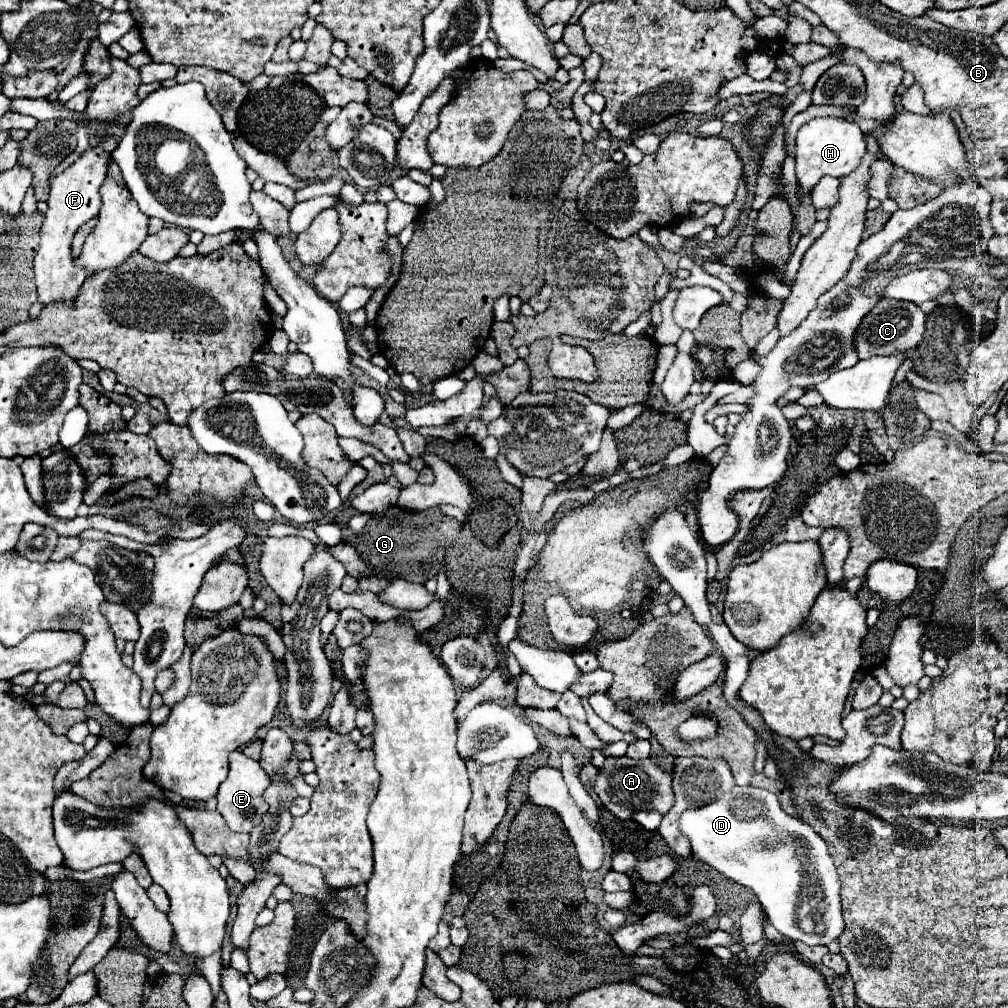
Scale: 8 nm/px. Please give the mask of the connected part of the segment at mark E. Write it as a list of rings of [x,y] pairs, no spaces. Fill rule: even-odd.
[[[241,751],[231,753],[229,757],[229,775],[227,779],[219,785],[219,793],[217,793],[217,811],[223,815],[223,819],[227,821],[229,829],[235,833],[251,833],[251,829],[255,825],[261,823],[261,817],[267,813],[267,803],[263,799],[265,789],[269,787],[271,779],[269,775],[261,769],[261,765],[249,757],[245,757]]]

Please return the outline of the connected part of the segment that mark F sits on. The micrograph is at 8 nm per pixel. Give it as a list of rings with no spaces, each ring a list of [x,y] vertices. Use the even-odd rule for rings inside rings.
[[[107,137],[107,141],[99,141],[99,145],[83,151],[75,163],[71,163],[63,173],[55,175],[51,179],[51,195],[49,195],[49,209],[45,213],[45,221],[41,227],[41,245],[35,255],[35,283],[37,283],[37,295],[39,303],[43,307],[53,305],[53,303],[65,303],[71,305],[75,297],[79,295],[79,289],[83,281],[87,279],[87,271],[83,267],[75,265],[75,255],[71,253],[71,241],[77,229],[97,217],[99,205],[101,205],[101,195],[99,195],[99,185],[107,177],[107,165],[111,159],[113,149],[117,147],[119,139],[117,137]]]

